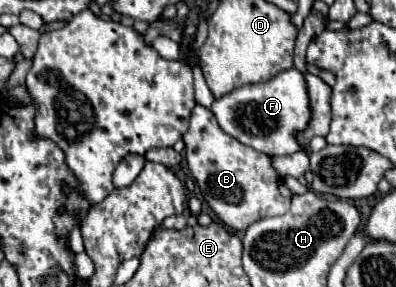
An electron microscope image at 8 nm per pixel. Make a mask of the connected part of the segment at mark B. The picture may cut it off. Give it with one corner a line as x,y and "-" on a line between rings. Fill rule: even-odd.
200,104
194,106
190,128
184,134
184,144
188,170
204,200
218,220
234,232
244,232
252,222
266,216
280,216
290,208
290,198
284,198
278,190
280,176
270,164
270,156
236,142
230,134
224,134
208,108

